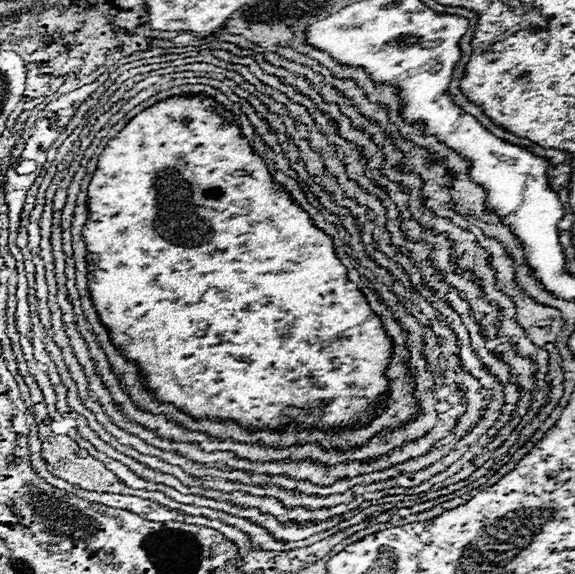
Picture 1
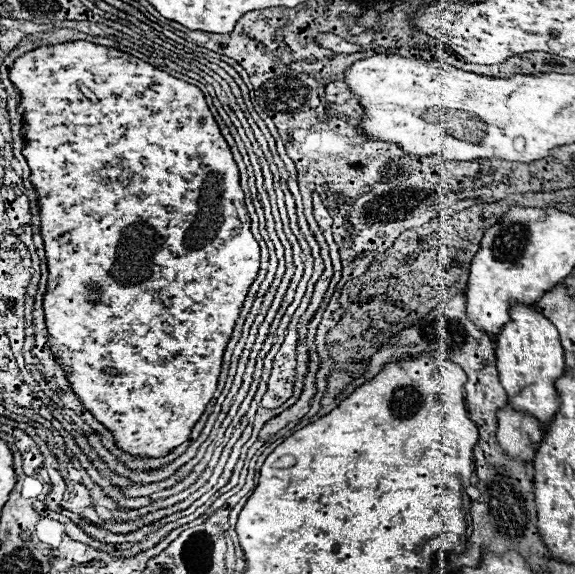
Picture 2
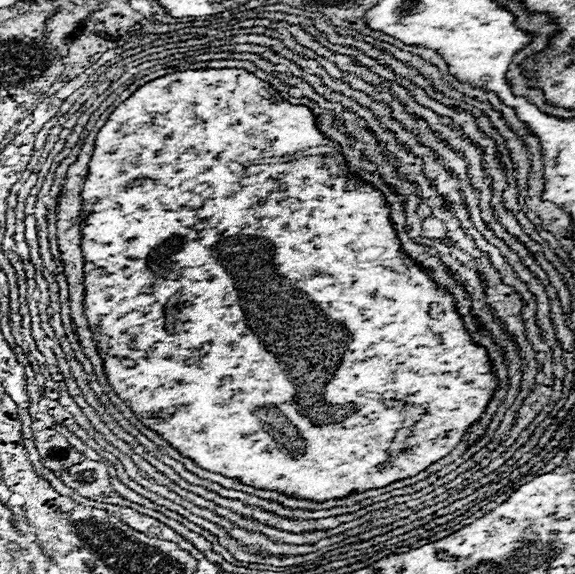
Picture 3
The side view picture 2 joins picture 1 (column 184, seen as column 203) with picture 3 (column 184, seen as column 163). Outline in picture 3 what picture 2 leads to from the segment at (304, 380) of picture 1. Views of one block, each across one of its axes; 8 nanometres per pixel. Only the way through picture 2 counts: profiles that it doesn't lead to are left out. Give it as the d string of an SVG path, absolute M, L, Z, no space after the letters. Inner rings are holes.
M244 68L172 72L140 86L128 96L98 132L82 188L82 214L84 310L104 360L106 378L114 392L150 430L158 432L182 456L194 460L196 466L204 470L246 486L314 502L346 498L352 492L378 490L392 482L412 478L448 456L470 426L486 412L498 388L498 376L492 374L492 360L486 348L474 344L466 332L454 296L402 252L384 194L372 184L362 182L360 176L350 174L340 144L318 130L314 112L308 106L290 104L268 82ZM292 130L302 130L302 136L312 136L316 154L272 166L240 164L272 156L288 158L288 152L280 148L284 146L284 138L270 138L270 134L292 134Z

